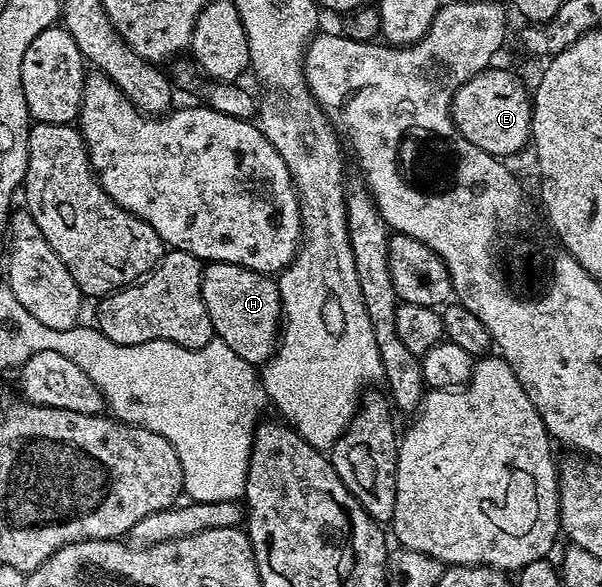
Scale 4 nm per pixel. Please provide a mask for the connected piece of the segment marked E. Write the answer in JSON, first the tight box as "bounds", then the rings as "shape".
{"bounds":[451,67,531,159],"shape":[[[488,67],[469,83],[455,92],[451,101],[451,117],[455,128],[462,137],[469,139],[473,147],[481,147],[490,157],[511,159],[514,153],[528,148],[531,141],[531,102],[529,89],[526,89],[507,69]]]}

